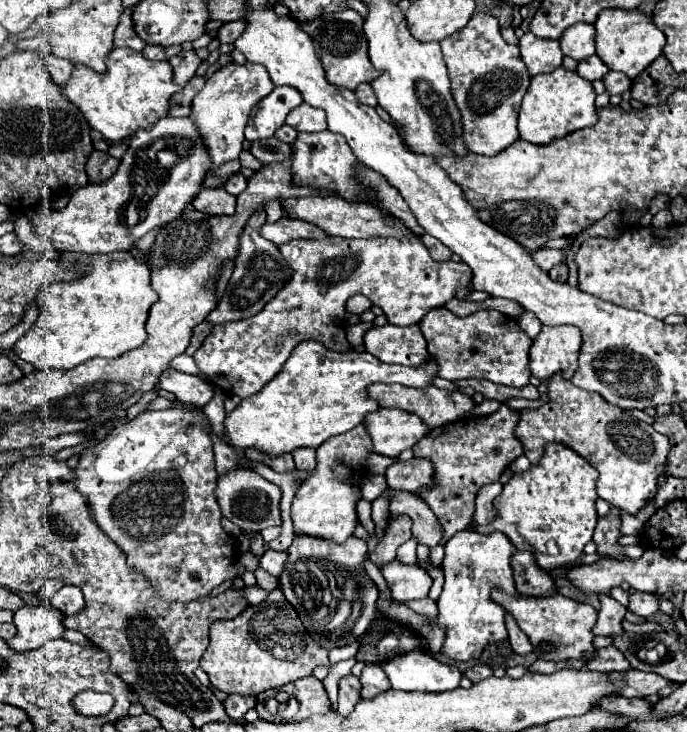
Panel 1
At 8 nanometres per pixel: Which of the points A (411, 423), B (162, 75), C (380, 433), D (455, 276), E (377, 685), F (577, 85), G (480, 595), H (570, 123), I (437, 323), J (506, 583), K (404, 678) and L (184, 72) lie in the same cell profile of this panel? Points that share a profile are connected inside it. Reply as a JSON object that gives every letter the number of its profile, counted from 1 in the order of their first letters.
{"A":1,"B":2,"C":1,"D":3,"E":4,"F":5,"G":6,"H":5,"I":7,"J":6,"K":8,"L":9}

